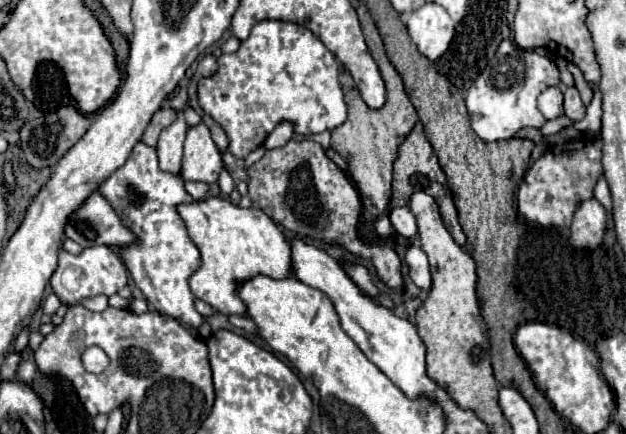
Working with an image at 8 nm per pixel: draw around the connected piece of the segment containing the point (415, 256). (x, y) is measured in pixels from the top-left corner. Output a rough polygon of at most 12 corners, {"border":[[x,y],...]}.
{"border":[[419,245],[407,249],[409,275],[419,289],[431,289],[431,267]]}

